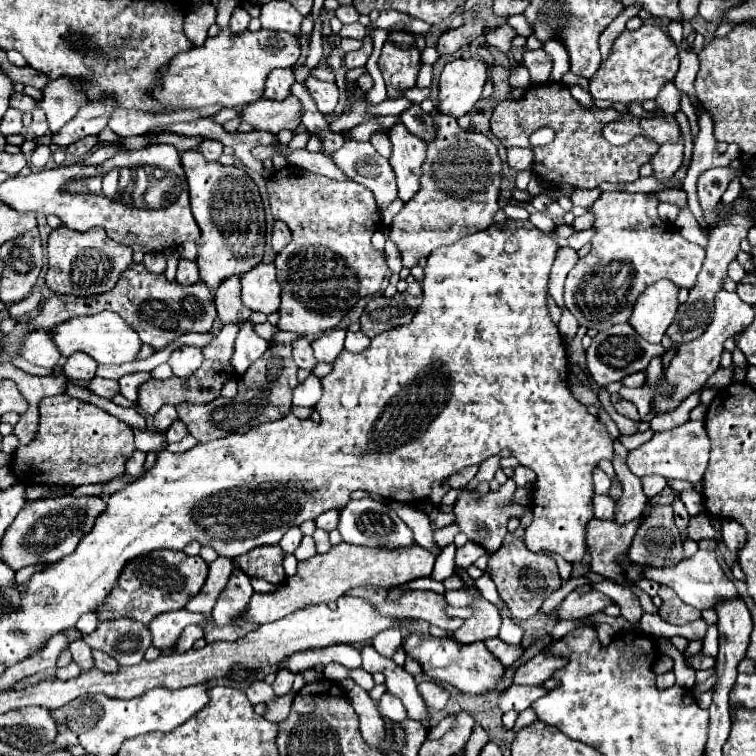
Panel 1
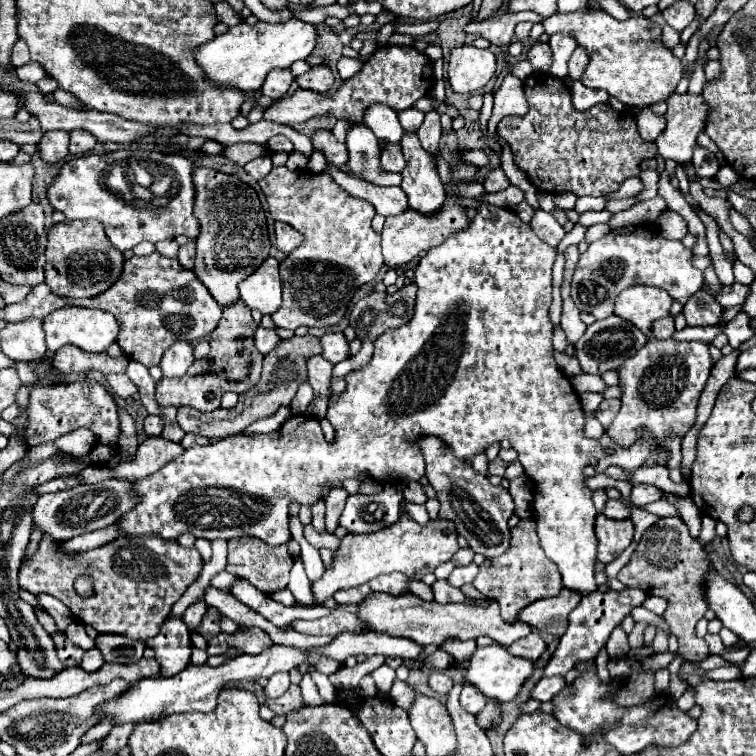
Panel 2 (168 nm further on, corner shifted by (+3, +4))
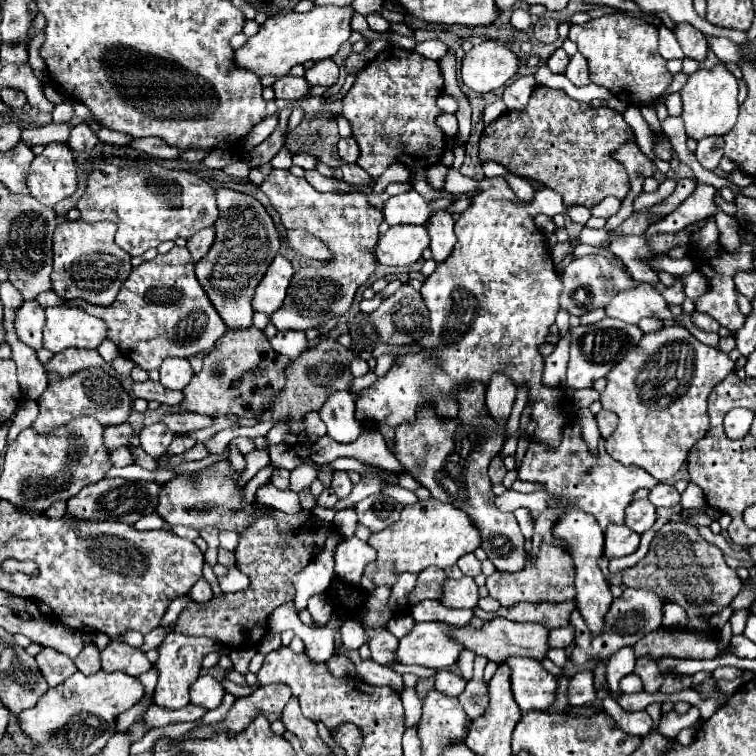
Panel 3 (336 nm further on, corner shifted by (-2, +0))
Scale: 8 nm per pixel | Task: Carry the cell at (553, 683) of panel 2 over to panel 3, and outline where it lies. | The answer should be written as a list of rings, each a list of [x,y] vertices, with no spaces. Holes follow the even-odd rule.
[[[579,672],[569,680],[569,702],[573,706],[583,706],[595,700],[595,686],[591,672]]]

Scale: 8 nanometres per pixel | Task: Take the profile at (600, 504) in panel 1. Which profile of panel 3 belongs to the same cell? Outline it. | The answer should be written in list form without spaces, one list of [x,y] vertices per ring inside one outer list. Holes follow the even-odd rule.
[[[643,498],[643,500],[635,500],[633,504],[629,504],[625,526],[643,534],[653,528],[655,520],[657,520],[657,508],[647,498]]]

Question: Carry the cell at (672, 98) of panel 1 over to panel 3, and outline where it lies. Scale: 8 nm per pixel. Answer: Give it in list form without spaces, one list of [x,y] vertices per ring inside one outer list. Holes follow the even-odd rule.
[[[717,64],[709,70],[705,70],[705,68],[695,70],[689,76],[683,90],[679,92],[683,98],[683,116],[681,118],[687,128],[687,138],[701,140],[707,136],[725,136],[737,122],[737,112],[739,112],[737,92],[739,92],[737,78],[723,64]]]

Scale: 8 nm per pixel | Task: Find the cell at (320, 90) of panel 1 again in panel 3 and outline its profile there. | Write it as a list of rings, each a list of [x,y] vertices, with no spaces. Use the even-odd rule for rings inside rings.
[[[321,60],[305,72],[305,78],[311,86],[333,86],[339,78],[339,68],[333,60]]]

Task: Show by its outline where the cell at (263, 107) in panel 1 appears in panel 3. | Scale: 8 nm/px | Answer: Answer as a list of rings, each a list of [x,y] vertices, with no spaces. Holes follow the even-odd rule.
[[[389,46],[377,54],[367,68],[357,72],[355,84],[343,98],[343,116],[353,126],[361,154],[357,164],[379,178],[393,162],[403,162],[409,170],[421,170],[437,164],[445,152],[445,134],[437,128],[435,118],[443,114],[435,100],[443,92],[439,64],[415,50]]]

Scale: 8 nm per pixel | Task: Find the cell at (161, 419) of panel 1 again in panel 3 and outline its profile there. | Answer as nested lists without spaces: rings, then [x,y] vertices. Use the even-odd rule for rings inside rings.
[[[161,422],[157,424],[151,424],[151,426],[145,426],[141,432],[139,432],[139,440],[141,440],[141,448],[153,456],[153,458],[159,458],[167,452],[171,440],[173,440],[173,432],[169,432],[169,428],[165,428]]]

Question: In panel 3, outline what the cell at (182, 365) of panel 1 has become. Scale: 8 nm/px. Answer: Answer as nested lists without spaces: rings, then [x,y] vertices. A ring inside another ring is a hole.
[[[185,358],[165,360],[159,372],[161,372],[161,384],[169,390],[183,390],[193,378],[193,370],[189,366],[189,360]]]

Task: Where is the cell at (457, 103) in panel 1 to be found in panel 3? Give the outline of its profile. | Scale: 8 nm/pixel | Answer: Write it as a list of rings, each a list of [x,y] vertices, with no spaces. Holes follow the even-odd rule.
[[[493,40],[473,46],[461,66],[461,78],[477,94],[505,86],[519,70],[519,58],[513,50]]]

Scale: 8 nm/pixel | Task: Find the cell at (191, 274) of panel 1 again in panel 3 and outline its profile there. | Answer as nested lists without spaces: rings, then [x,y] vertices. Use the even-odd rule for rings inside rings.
[[[209,226],[209,228],[205,228],[205,230],[197,232],[197,234],[193,234],[187,240],[187,248],[189,248],[189,252],[191,252],[191,256],[193,256],[195,262],[201,260],[209,252],[209,248],[213,246],[213,240],[215,240],[215,228],[213,226]]]

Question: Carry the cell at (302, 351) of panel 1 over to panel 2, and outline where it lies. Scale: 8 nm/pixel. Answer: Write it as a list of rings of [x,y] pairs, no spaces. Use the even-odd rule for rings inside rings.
[[[318,354],[318,356],[308,358],[306,370],[308,370],[308,382],[314,388],[314,394],[328,396],[330,394],[330,380],[332,380],[332,364]]]

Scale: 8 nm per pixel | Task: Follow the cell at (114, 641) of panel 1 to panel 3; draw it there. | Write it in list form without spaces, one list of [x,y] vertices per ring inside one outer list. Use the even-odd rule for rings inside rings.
[[[111,640],[101,650],[101,668],[105,672],[125,672],[129,676],[141,676],[151,668],[151,662],[139,648],[131,648],[121,640]]]

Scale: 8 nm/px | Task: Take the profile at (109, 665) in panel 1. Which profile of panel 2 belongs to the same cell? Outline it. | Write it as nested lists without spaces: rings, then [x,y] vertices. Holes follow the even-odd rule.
[[[92,648],[92,650],[86,650],[86,652],[84,652],[84,658],[82,658],[82,662],[80,662],[80,668],[84,668],[86,672],[94,672],[94,670],[98,670],[102,664],[104,664],[104,658],[100,656],[100,650],[98,650],[98,648]]]

